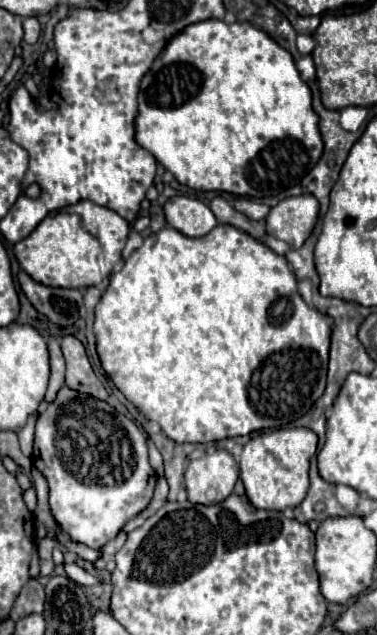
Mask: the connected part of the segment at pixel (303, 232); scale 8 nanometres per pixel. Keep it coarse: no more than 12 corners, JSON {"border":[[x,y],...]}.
{"border":[[313,195],[279,201],[267,235],[299,249],[319,215]]}

